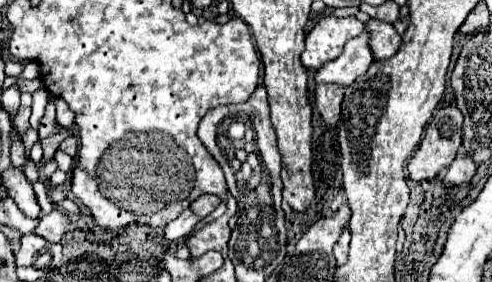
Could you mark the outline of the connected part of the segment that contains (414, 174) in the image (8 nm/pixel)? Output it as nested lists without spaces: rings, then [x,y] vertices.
[[[444,107],[444,109],[434,111],[434,115],[426,127],[424,141],[420,143],[420,147],[416,149],[416,153],[408,161],[410,179],[416,183],[430,181],[434,177],[442,179],[450,167],[450,161],[456,159],[460,147],[462,147],[462,113],[456,107]]]

